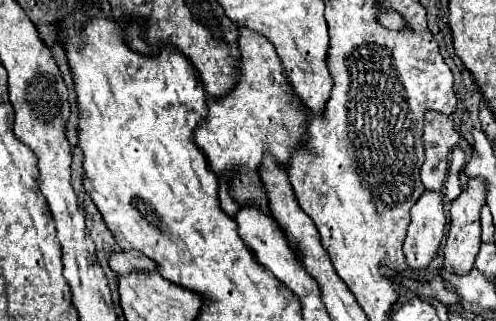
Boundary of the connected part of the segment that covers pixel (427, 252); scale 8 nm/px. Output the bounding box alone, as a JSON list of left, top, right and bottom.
[404,189,444,269]

